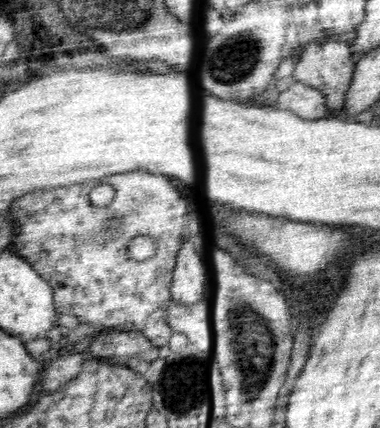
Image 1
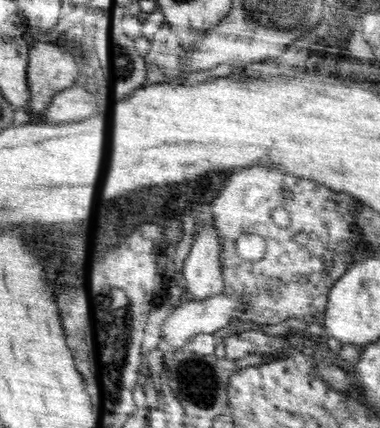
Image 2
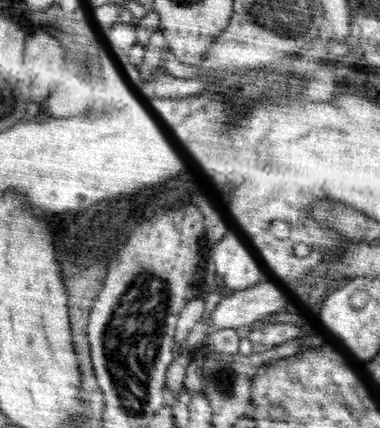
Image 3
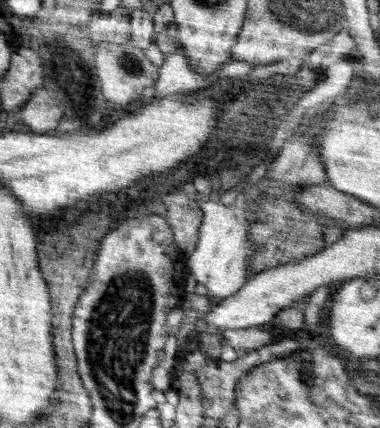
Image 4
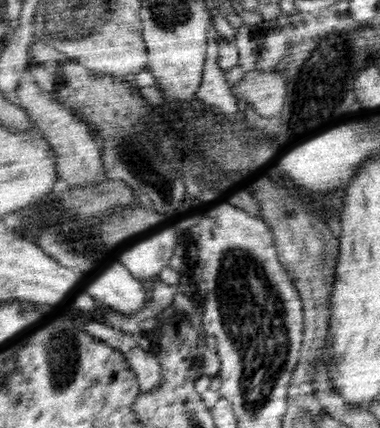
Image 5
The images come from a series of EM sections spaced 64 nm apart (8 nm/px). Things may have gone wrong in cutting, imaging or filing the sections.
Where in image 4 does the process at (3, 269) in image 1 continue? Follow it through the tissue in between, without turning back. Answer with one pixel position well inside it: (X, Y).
(368, 329)

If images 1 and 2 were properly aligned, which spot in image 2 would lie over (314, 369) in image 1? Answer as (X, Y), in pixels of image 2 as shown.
(66, 370)

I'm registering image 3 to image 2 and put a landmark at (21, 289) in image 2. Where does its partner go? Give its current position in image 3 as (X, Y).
(27, 282)

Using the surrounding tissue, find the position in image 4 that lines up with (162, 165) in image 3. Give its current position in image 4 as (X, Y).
(136, 177)

